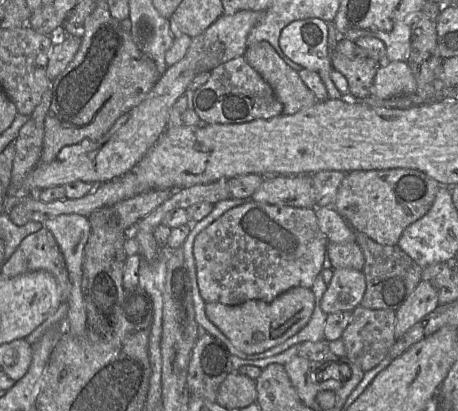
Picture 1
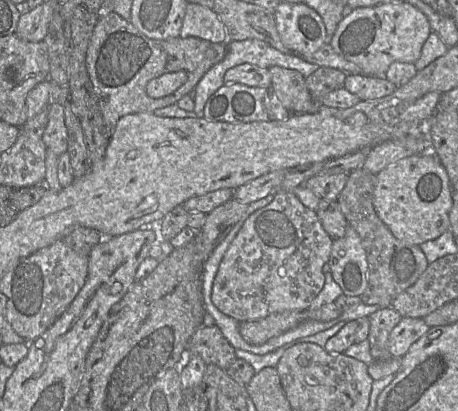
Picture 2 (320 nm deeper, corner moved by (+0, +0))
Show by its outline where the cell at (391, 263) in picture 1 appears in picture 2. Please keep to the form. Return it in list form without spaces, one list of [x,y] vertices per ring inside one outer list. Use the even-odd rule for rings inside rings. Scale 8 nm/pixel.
[[[360,168],[348,174],[345,187],[337,198],[337,203],[347,223],[361,238],[368,263],[367,287],[361,297],[366,305],[391,307],[395,297],[413,285],[426,270],[429,262],[419,245],[408,244],[398,240],[378,217],[373,195],[376,175]]]

